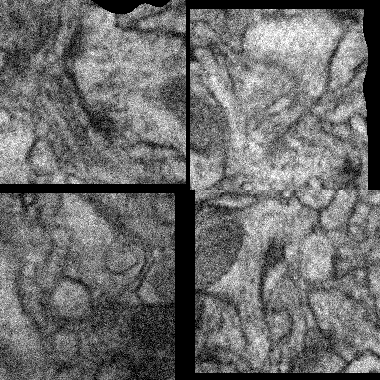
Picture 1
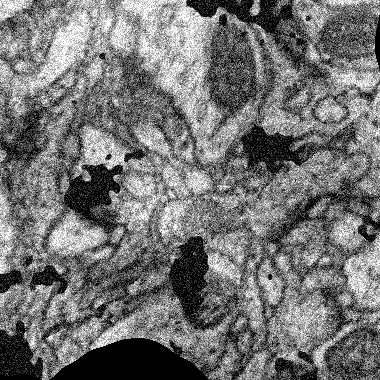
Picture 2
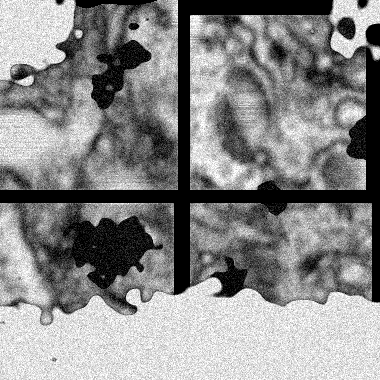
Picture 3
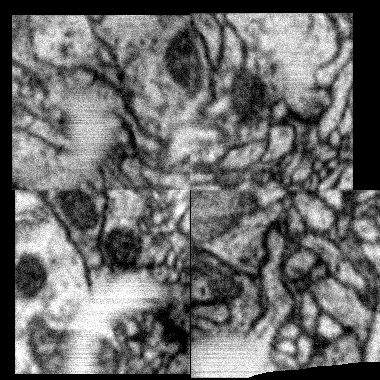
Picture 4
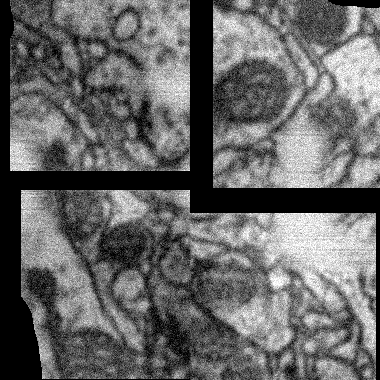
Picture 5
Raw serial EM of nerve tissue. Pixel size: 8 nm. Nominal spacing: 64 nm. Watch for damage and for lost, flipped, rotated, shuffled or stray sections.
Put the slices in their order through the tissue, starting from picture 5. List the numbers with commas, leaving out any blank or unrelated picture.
5, 4, 1, 3, 2

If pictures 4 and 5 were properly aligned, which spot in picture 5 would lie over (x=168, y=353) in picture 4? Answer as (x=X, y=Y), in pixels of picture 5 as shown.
(x=172, y=369)

